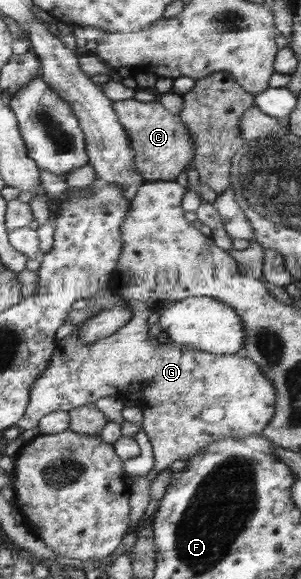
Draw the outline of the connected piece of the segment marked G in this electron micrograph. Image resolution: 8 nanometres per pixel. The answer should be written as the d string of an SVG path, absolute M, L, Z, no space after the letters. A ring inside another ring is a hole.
M129 300L129 309L133 312L129 324L119 330L117 334L104 338L95 344L83 344L80 341L80 328L85 324L74 326L71 334L58 341L58 350L52 358L50 368L34 385L31 391L31 402L25 416L18 422L18 428L26 431L40 425L40 420L48 414L57 411L69 411L80 406L95 403L101 398L115 396L124 403L130 394L143 392L142 398L137 400L142 412L143 431L146 434L154 454L155 471L160 473L177 460L189 461L196 454L202 452L224 438L245 438L254 434L262 434L266 426L276 414L277 393L270 378L247 358L244 351L235 354L211 354L204 350L182 348L170 341L165 345L157 343L157 339L149 337L149 315L152 308L140 300ZM221 406L224 410L222 419L217 422L203 420L203 412L209 408Z

